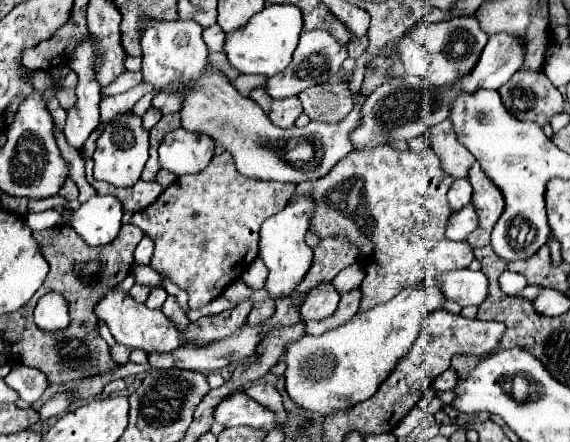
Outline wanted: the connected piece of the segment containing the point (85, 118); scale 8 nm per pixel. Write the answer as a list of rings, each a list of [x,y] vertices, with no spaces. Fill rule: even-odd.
[[[92,36],[80,50],[76,50],[76,58],[72,58],[70,68],[78,72],[78,86],[76,86],[76,96],[78,102],[74,108],[68,110],[66,126],[64,126],[64,136],[68,144],[76,150],[82,148],[86,138],[92,134],[92,130],[100,122],[100,84],[96,82],[96,74],[92,70],[94,62],[94,50],[92,50]]]

